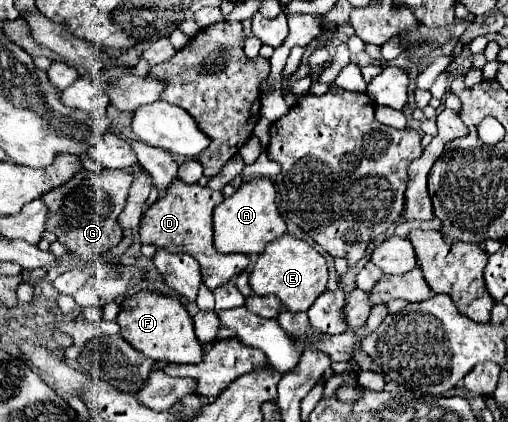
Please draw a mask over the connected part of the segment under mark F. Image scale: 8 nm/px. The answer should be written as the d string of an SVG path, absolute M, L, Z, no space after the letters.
M140 290L124 298L116 324L120 326L120 334L126 338L126 342L130 342L136 350L152 360L174 364L198 364L202 360L204 352L194 336L192 318L178 298L160 294L156 290Z

